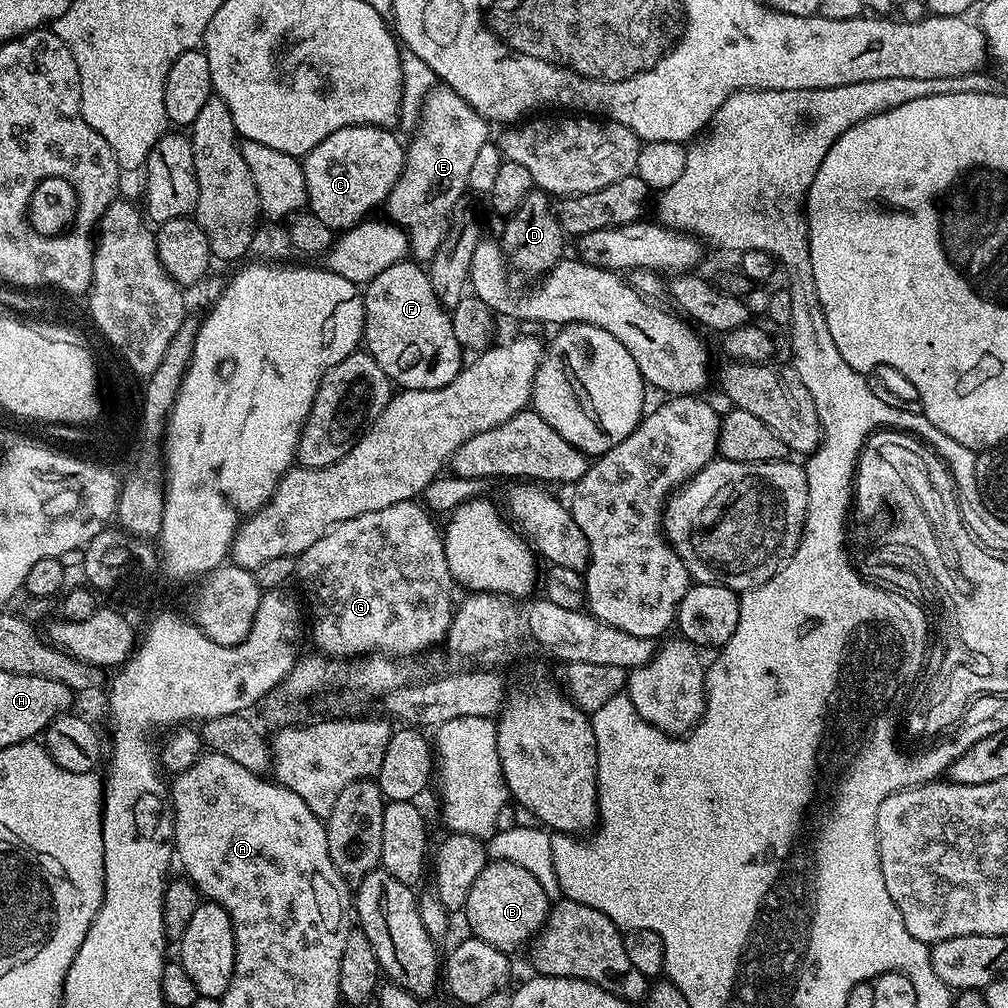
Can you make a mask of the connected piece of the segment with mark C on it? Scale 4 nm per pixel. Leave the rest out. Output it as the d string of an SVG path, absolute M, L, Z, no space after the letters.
M355 124L334 130L314 150L302 157L308 202L307 211L319 224L333 230L353 228L383 205L404 173L406 148L389 129L374 124Z

